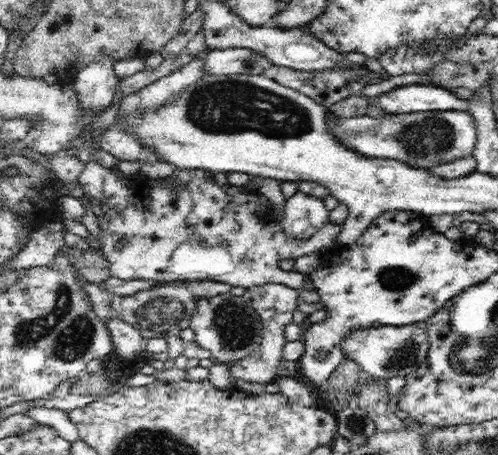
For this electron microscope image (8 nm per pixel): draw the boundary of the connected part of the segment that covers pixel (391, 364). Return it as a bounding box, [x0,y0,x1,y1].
[339,321,429,381]

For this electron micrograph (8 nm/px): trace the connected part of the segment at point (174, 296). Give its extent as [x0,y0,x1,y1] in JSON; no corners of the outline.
[86,280,231,339]

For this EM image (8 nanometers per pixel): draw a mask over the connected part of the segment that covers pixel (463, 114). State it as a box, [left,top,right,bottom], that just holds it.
[331,110,476,169]

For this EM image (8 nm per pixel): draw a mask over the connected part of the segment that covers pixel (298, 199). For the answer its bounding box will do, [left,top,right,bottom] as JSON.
[280,191,329,237]

